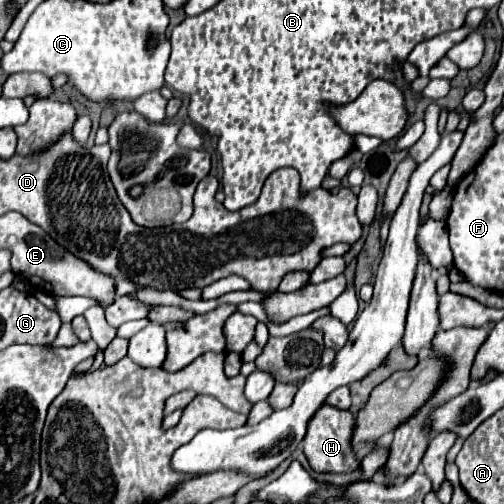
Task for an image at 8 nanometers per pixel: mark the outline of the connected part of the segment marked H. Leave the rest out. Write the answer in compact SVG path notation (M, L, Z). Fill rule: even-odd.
M324 404L308 424L308 432L302 440L304 454L310 462L310 468L320 474L350 474L354 472L360 462L356 452L352 450L352 434L354 434L354 416L348 410L330 408Z

